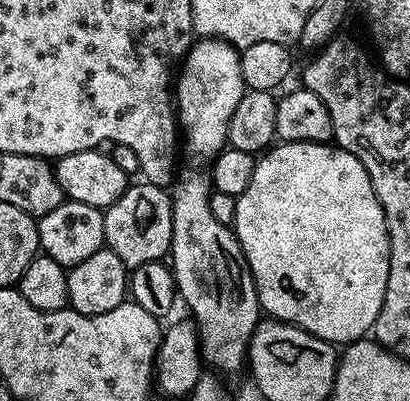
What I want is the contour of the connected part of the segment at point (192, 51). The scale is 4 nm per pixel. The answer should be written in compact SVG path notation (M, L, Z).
M224 38L200 39L204 40L195 41L184 53L179 65L180 81L174 84L174 112L182 133L182 148L196 164L211 162L224 151L230 120L246 91L237 45Z

